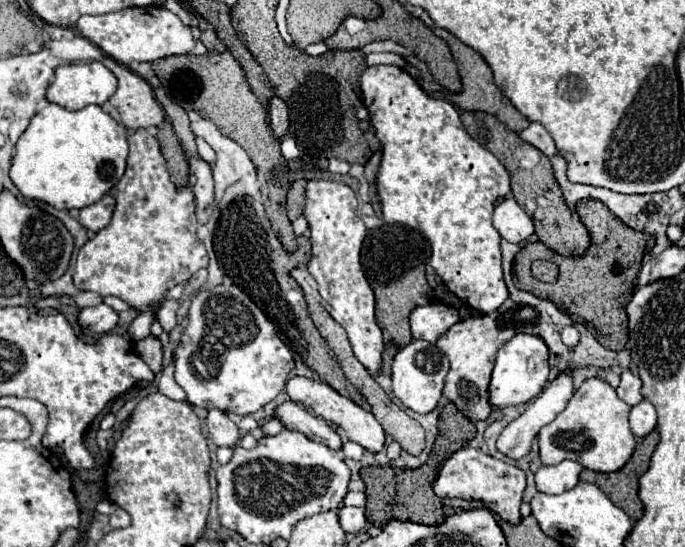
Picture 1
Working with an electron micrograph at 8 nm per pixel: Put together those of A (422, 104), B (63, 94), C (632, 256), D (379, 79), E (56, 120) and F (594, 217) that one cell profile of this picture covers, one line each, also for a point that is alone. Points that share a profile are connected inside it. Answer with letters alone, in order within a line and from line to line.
A D
B
C F
E

